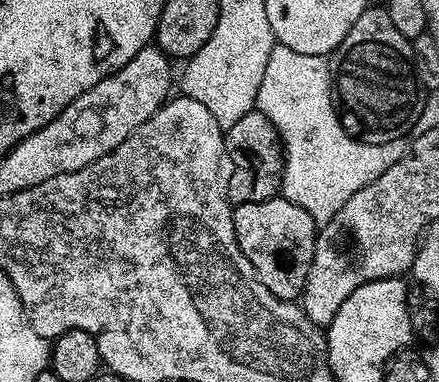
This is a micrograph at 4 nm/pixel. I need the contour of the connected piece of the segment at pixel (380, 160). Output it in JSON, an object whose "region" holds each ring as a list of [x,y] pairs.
{"region":[[[279,43],[275,44],[272,55],[268,55],[256,109],[276,126],[282,138],[281,196],[296,203],[296,207],[304,207],[318,227],[327,225],[356,191],[380,179],[392,163],[410,150],[409,136],[379,145],[370,145],[357,136],[349,137],[332,96],[329,60],[322,55],[300,54]]]}

